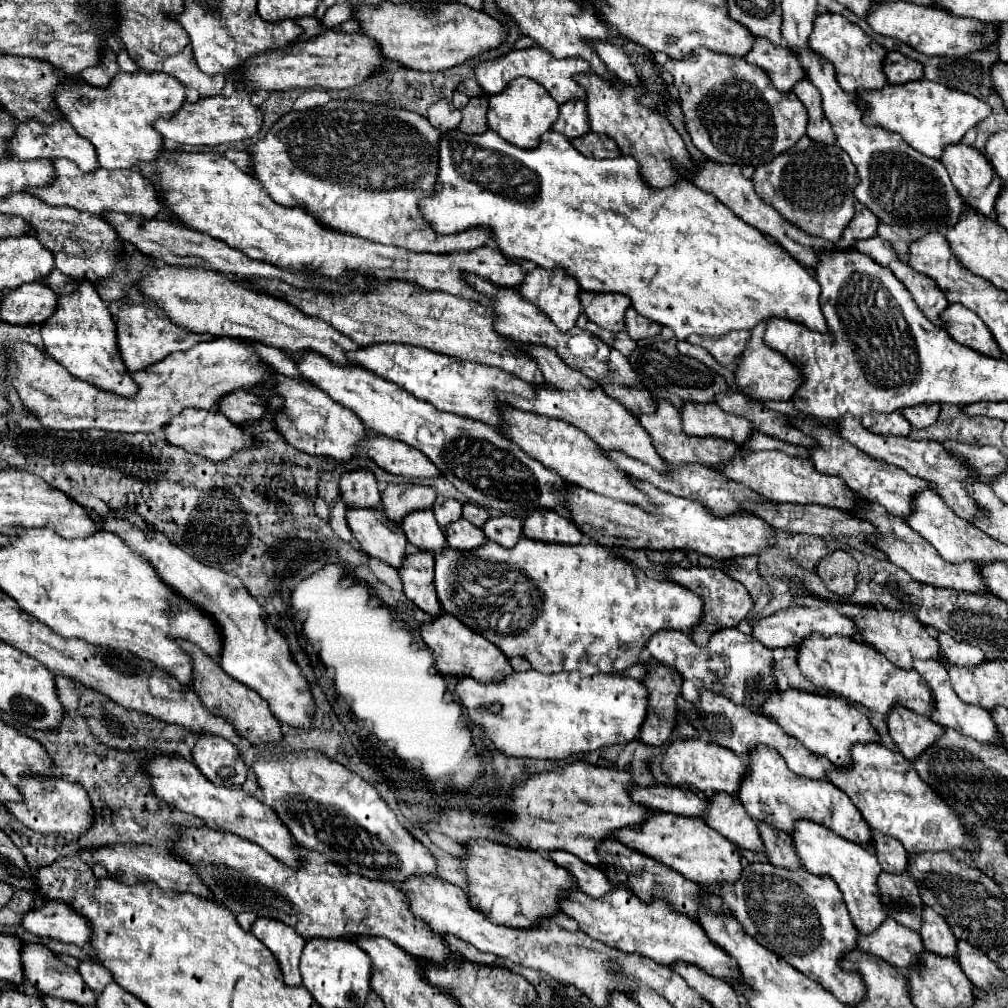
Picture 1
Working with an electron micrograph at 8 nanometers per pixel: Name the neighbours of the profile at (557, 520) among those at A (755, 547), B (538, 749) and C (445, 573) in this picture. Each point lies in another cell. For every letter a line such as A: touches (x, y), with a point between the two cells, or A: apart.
A: touches (576, 525)
B: apart
C: touches (549, 543)

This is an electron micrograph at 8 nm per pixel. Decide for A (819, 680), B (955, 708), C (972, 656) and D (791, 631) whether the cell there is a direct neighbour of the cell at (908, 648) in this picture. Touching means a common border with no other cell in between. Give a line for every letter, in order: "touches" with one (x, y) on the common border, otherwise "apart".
A: touches (883, 655)
B: touches (925, 659)
C: touches (940, 648)
D: touches (857, 626)

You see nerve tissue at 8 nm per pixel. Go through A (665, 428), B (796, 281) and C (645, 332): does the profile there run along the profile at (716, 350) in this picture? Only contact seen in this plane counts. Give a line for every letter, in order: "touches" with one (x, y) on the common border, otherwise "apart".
A: apart
B: touches (717, 338)
C: apart

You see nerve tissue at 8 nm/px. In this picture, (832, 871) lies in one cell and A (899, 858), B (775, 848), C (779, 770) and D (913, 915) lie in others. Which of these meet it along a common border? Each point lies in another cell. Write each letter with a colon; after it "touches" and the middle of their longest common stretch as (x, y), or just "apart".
A: touches (877, 860)
B: touches (796, 851)
C: touches (832, 831)
D: touches (880, 895)

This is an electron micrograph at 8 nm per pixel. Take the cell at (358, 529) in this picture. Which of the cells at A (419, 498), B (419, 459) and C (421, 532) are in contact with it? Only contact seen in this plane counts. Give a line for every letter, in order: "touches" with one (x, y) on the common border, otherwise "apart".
A: touches (389, 518)
B: apart
C: touches (405, 535)

